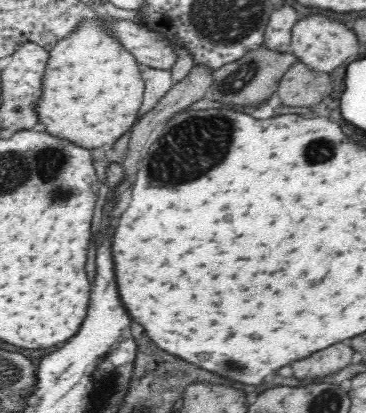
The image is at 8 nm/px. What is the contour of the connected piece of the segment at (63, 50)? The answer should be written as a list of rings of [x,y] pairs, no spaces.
[[[83,20],[72,34],[58,41],[48,52],[47,65],[41,79],[41,95],[33,103],[37,128],[91,151],[103,145],[112,146],[130,131],[138,119],[144,94],[140,70],[135,58],[103,30],[99,20]]]

